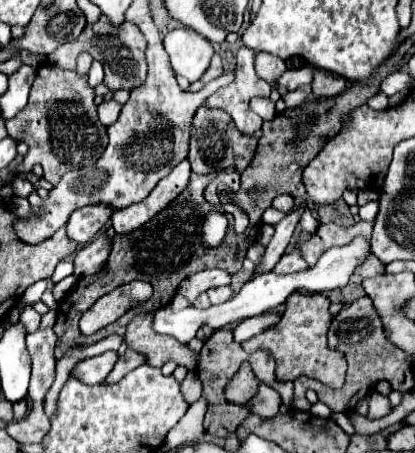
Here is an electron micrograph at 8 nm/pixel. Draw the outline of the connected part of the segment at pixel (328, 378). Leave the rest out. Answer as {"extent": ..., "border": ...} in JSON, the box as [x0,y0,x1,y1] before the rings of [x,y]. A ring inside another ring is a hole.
{"extent":[242,294,346,388],"border":[[[292,294],[286,300],[286,310],[282,314],[282,322],[250,340],[242,346],[244,350],[254,352],[256,348],[266,348],[276,358],[276,374],[282,380],[294,380],[298,376],[310,376],[320,380],[330,388],[340,388],[344,384],[346,374],[346,358],[328,348],[326,332],[332,322],[332,314],[328,314],[328,298],[324,294]]]}

